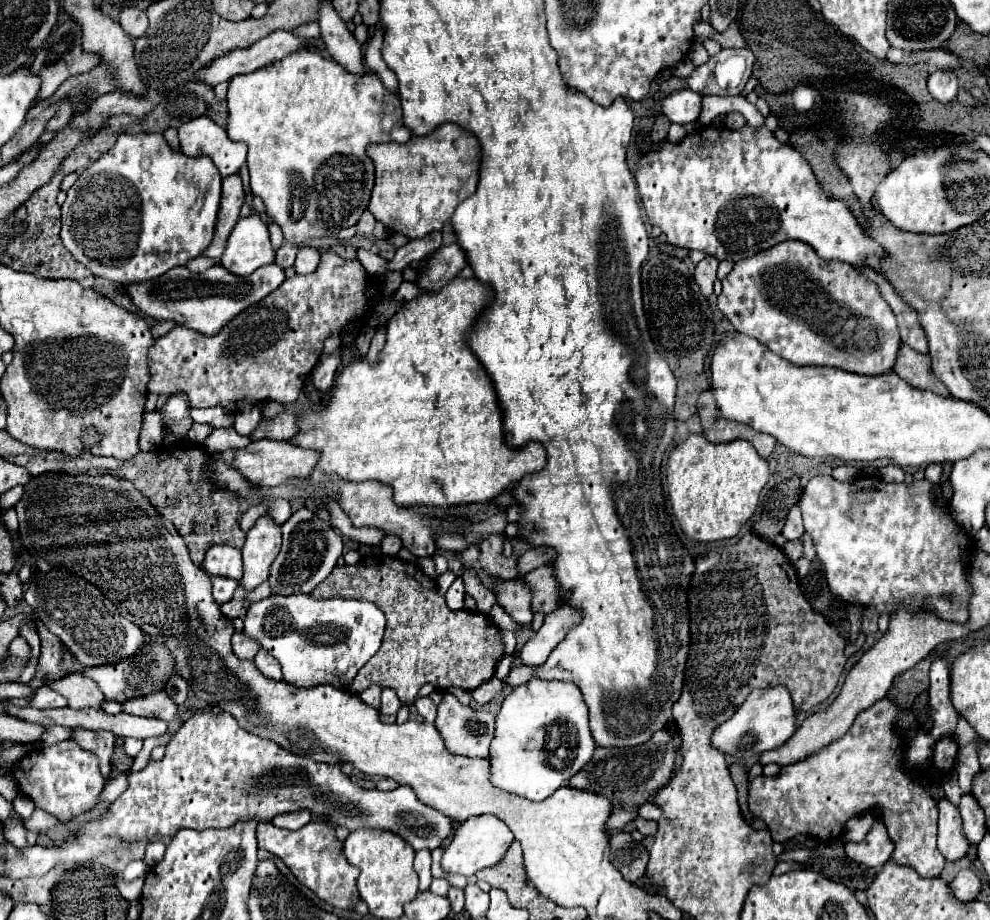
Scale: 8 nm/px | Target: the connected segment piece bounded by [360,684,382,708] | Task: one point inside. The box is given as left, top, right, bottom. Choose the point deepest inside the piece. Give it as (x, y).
(371, 695)

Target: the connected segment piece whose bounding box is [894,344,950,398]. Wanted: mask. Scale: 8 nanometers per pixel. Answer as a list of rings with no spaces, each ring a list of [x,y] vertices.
[[[902,344],[894,372],[896,372],[902,380],[906,380],[910,386],[914,386],[914,388],[930,390],[930,392],[936,392],[936,394],[940,394],[940,396],[944,396],[944,398],[950,396],[948,388],[934,376],[928,354],[922,356],[922,354],[918,354],[918,352],[914,352],[912,348],[908,348],[908,346]]]

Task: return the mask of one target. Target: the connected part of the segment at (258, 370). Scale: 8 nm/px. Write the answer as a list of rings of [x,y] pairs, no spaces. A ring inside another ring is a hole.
[[[324,252],[316,272],[284,280],[270,296],[260,300],[258,306],[248,306],[244,312],[224,324],[218,334],[202,336],[198,332],[190,332],[188,328],[174,326],[168,334],[156,338],[148,350],[148,392],[166,396],[184,392],[190,400],[190,408],[220,406],[226,412],[236,412],[238,404],[258,404],[264,400],[292,404],[302,390],[302,378],[306,378],[318,363],[326,338],[332,332],[346,328],[348,322],[362,320],[368,302],[364,294],[366,286],[368,280],[360,262],[344,260],[334,252]]]

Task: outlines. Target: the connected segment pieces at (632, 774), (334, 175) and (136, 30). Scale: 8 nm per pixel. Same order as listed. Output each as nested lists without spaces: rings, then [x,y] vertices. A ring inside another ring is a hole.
[[[668,730],[656,732],[646,744],[632,748],[596,748],[590,762],[570,778],[568,786],[576,790],[586,790],[602,794],[612,802],[612,812],[606,820],[606,830],[614,832],[624,828],[638,814],[640,804],[652,798],[660,788],[664,788],[674,772],[676,748],[672,744],[672,734]]]
[[[306,50],[292,52],[284,60],[278,60],[274,64],[264,66],[264,68],[258,68],[258,70],[250,72],[250,74],[234,76],[230,80],[230,84],[228,84],[226,102],[228,102],[228,126],[226,126],[226,132],[228,132],[230,140],[242,140],[242,142],[248,144],[248,168],[250,168],[252,192],[262,198],[268,218],[282,228],[284,240],[294,244],[294,246],[302,246],[304,240],[310,240],[310,238],[334,236],[336,230],[354,226],[358,222],[358,218],[362,216],[362,212],[368,208],[368,200],[370,200],[370,192],[372,192],[372,184],[374,184],[374,164],[366,154],[368,144],[372,144],[372,142],[390,142],[390,140],[392,142],[404,142],[404,140],[408,140],[412,136],[412,132],[402,122],[402,108],[400,108],[398,96],[392,94],[392,92],[386,92],[386,88],[382,86],[382,82],[380,82],[380,78],[376,74],[368,72],[368,74],[358,78],[358,76],[346,72],[334,60],[326,60],[320,54],[306,52]]]
[[[130,6],[130,8],[124,8],[120,12],[120,24],[122,28],[132,36],[132,38],[138,38],[142,34],[146,34],[146,28],[148,28],[148,18],[142,10]]]

